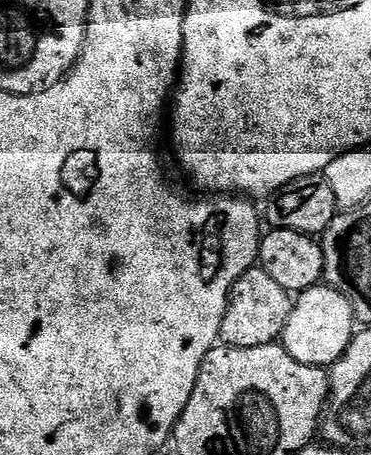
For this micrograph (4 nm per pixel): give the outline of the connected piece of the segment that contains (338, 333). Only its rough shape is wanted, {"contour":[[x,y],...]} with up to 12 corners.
{"contour":[[346,293],[297,294],[280,344],[332,367],[354,340]]}

